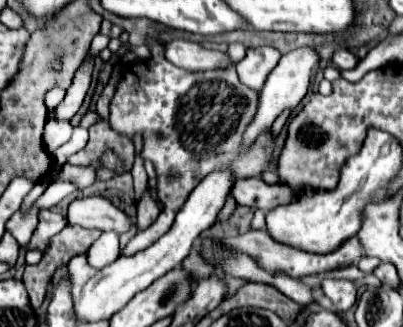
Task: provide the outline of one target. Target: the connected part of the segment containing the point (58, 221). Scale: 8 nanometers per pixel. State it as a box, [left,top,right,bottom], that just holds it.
[30,209,66,251]

